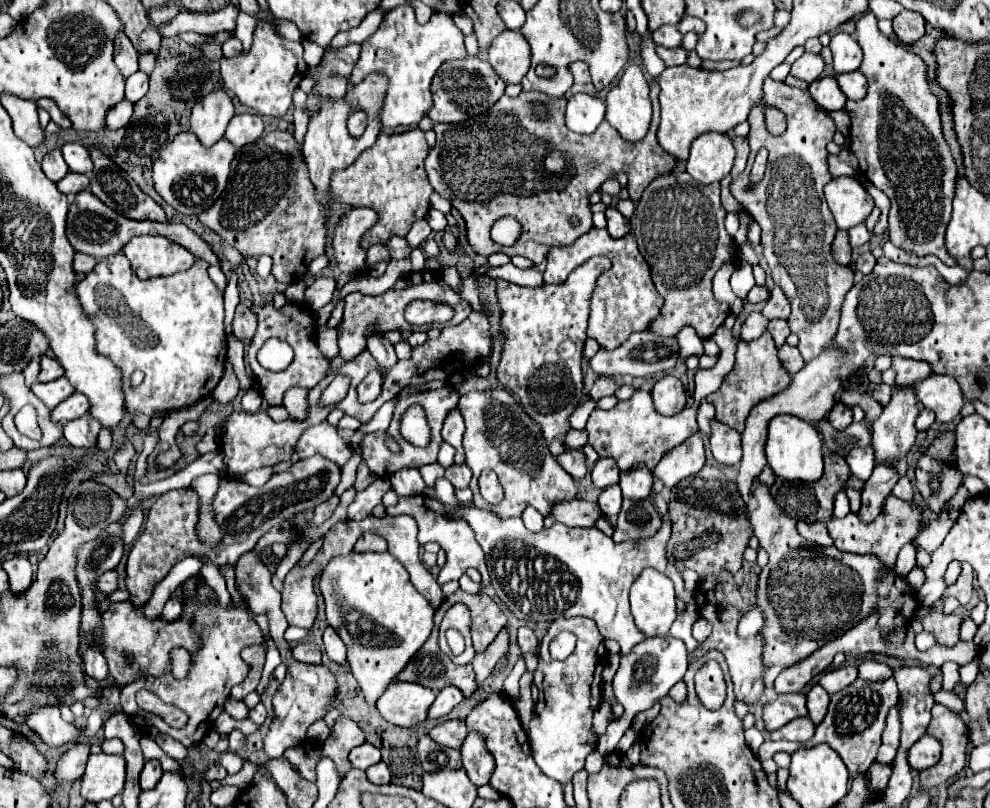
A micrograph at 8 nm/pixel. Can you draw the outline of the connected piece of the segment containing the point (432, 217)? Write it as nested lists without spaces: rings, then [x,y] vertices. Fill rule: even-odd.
[[[433,208],[429,210],[429,217],[427,214],[426,219],[432,230],[436,232],[444,229],[448,225],[444,214]]]

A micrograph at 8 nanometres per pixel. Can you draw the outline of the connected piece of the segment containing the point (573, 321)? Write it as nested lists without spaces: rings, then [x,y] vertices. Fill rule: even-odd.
[[[594,256],[578,266],[560,286],[544,284],[542,288],[524,288],[496,280],[506,336],[498,364],[498,380],[504,390],[520,398],[524,412],[540,424],[548,442],[562,438],[570,430],[568,418],[584,400],[582,348],[590,316],[588,298],[596,288],[596,278],[608,270],[608,266],[608,258]]]

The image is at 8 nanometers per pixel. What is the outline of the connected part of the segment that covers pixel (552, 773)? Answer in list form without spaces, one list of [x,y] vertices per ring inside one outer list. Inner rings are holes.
[[[558,618],[540,642],[538,670],[534,674],[534,684],[540,690],[540,698],[530,720],[530,746],[540,770],[562,784],[568,784],[572,776],[584,768],[586,756],[596,750],[598,738],[592,730],[592,716],[602,702],[600,672],[604,668],[604,660],[604,638],[600,636],[596,624],[588,618]],[[562,630],[576,634],[576,648],[566,660],[554,660],[550,658],[548,644]]]

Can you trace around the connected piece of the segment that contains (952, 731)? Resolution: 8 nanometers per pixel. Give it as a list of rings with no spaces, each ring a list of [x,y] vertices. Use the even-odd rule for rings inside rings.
[[[934,704],[928,734],[940,740],[942,758],[936,766],[920,772],[922,788],[934,788],[950,782],[966,766],[966,724],[960,720],[958,714],[950,712],[942,704]]]

